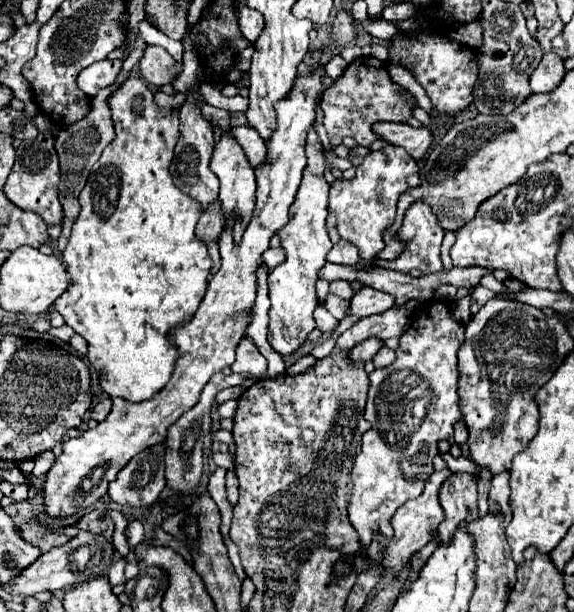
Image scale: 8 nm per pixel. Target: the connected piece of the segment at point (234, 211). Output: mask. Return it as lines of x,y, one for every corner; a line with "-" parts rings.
226,132
220,142
214,144
214,152
212,152
212,160
210,160
210,168
212,172
218,176
220,180
220,202
222,202
222,210
226,214
226,220
230,216
238,216
238,222
232,226
234,238
240,240
242,236
242,228
246,228
246,220
250,218
250,212
254,210
254,200
256,200
256,176
254,170
242,150
242,146
236,142
232,132

